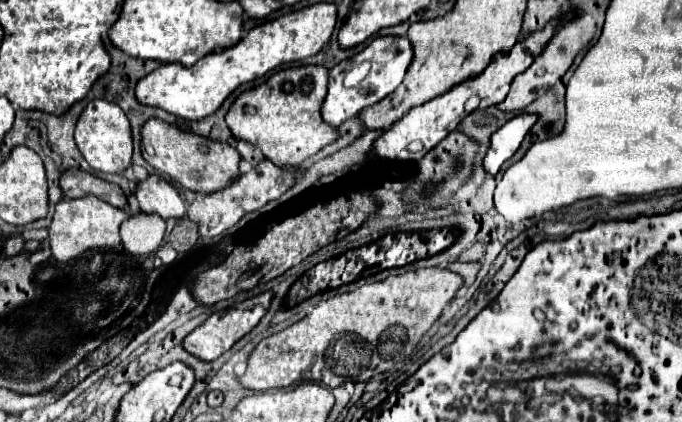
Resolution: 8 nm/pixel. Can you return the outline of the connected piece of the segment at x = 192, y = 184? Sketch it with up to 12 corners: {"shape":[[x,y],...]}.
{"shape":[[158,118],[142,128],[142,158],[200,194],[240,174],[234,146]]}

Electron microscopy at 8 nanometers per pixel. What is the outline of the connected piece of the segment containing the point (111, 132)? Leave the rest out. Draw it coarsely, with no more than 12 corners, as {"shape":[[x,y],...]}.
{"shape":[[92,100],[74,138],[98,172],[132,162],[130,122],[118,104]]}

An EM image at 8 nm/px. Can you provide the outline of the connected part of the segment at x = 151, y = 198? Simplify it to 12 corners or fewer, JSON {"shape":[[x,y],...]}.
{"shape":[[158,174],[136,186],[146,214],[178,220],[186,206],[178,190]]}

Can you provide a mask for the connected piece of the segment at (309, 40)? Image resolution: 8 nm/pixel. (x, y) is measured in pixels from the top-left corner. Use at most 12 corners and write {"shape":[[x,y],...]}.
{"shape":[[328,2],[252,28],[190,68],[162,64],[136,98],[186,120],[240,84],[318,54]]}

